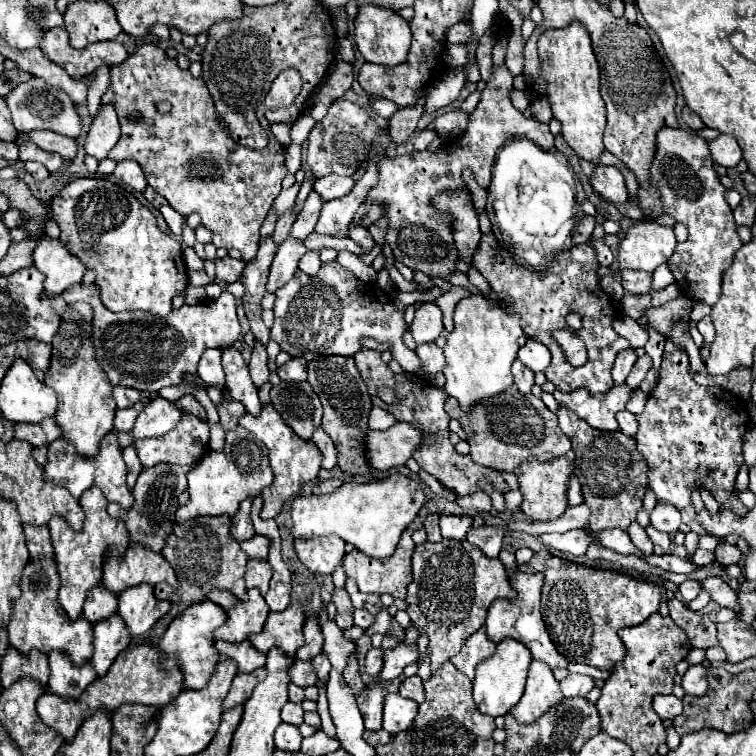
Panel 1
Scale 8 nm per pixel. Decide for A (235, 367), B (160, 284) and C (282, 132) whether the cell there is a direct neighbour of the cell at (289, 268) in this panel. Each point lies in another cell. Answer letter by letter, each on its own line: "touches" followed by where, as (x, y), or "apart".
A: apart
B: apart
C: apart

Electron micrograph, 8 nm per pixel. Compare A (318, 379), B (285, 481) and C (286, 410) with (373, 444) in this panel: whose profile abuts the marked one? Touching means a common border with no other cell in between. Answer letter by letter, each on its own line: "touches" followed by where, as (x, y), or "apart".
A: touches (364, 451)
B: apart
C: apart

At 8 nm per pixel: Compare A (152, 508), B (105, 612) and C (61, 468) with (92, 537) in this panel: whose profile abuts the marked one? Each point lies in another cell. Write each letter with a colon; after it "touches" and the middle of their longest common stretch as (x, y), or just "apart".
A: touches (121, 521)
B: touches (87, 594)
C: touches (99, 489)

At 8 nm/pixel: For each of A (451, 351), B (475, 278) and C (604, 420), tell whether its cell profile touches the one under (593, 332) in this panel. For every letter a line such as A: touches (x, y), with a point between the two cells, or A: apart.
A: touches (518, 316)
B: touches (482, 275)
C: touches (586, 388)

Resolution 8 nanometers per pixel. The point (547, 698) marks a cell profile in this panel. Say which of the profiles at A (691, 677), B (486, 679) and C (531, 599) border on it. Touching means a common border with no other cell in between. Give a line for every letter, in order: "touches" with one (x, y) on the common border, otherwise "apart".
A: apart
B: touches (524, 686)
C: touches (544, 662)

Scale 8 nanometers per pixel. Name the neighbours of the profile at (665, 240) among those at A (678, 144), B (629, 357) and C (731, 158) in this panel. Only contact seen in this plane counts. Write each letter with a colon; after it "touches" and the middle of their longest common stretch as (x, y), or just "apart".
A: touches (672, 253)
B: apart
C: apart

